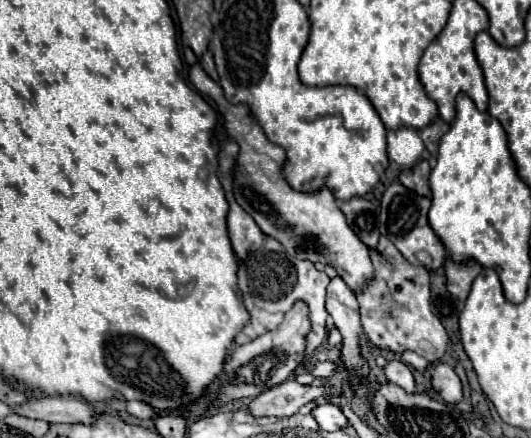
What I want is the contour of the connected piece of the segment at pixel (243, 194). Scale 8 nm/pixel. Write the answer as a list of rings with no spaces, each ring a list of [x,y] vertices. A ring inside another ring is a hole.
[[[193,65],[189,71],[189,81],[195,85],[195,89],[203,95],[207,95],[219,113],[225,119],[227,133],[239,143],[241,153],[235,167],[235,199],[237,203],[255,219],[259,229],[271,237],[275,237],[287,251],[287,255],[297,259],[309,259],[309,261],[321,261],[335,267],[337,275],[353,289],[361,291],[373,277],[375,269],[369,257],[369,247],[353,233],[353,229],[347,225],[343,211],[337,205],[337,199],[327,187],[321,187],[315,193],[301,193],[291,189],[283,175],[283,165],[287,161],[285,151],[279,145],[273,145],[263,129],[259,127],[257,119],[251,115],[247,105],[231,105],[223,97],[223,89],[219,83],[215,83],[199,65]],[[259,197],[269,205],[269,211],[261,211]]]

